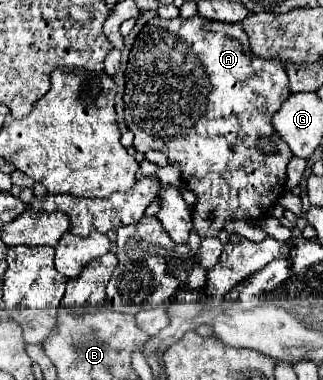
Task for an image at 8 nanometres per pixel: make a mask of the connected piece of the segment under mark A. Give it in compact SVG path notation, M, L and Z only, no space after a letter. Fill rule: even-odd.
M193 16L189 20L181 20L181 18L173 18L173 20L163 20L163 18L151 18L143 30L137 34L137 40L131 48L131 54L129 54L129 62L127 62L127 70L125 70L125 124L127 128L135 134L135 140L133 140L133 148L137 152L147 152L147 150L159 150L167 156L169 164L177 166L179 172L181 172L181 178L185 182L185 186L197 196L197 202L193 206L193 230L201 236L201 238L217 238L219 232L225 228L225 222L229 220L243 220L243 222L257 222L261 220L263 216L267 216L269 208L283 196L285 192L285 168L289 164L289 160L293 158L293 152L291 148L287 146L287 142L277 142L277 138L273 136L275 134L275 128L271 124L271 118L275 114L275 110L279 110L283 106L283 102L289 98L289 82L287 82L287 72L285 72L285 66L279 62L279 60L267 60L267 58L261 58L257 54L251 52L249 48L249 40L247 40L247 34L243 30L241 24L235 24L235 26L223 26L223 22L203 22L203 18L199 16ZM261 136L267 136L271 138L279 152L273 154L273 156L267 156L263 152L257 150L257 140ZM209 212L215 214L215 220L209 220Z

